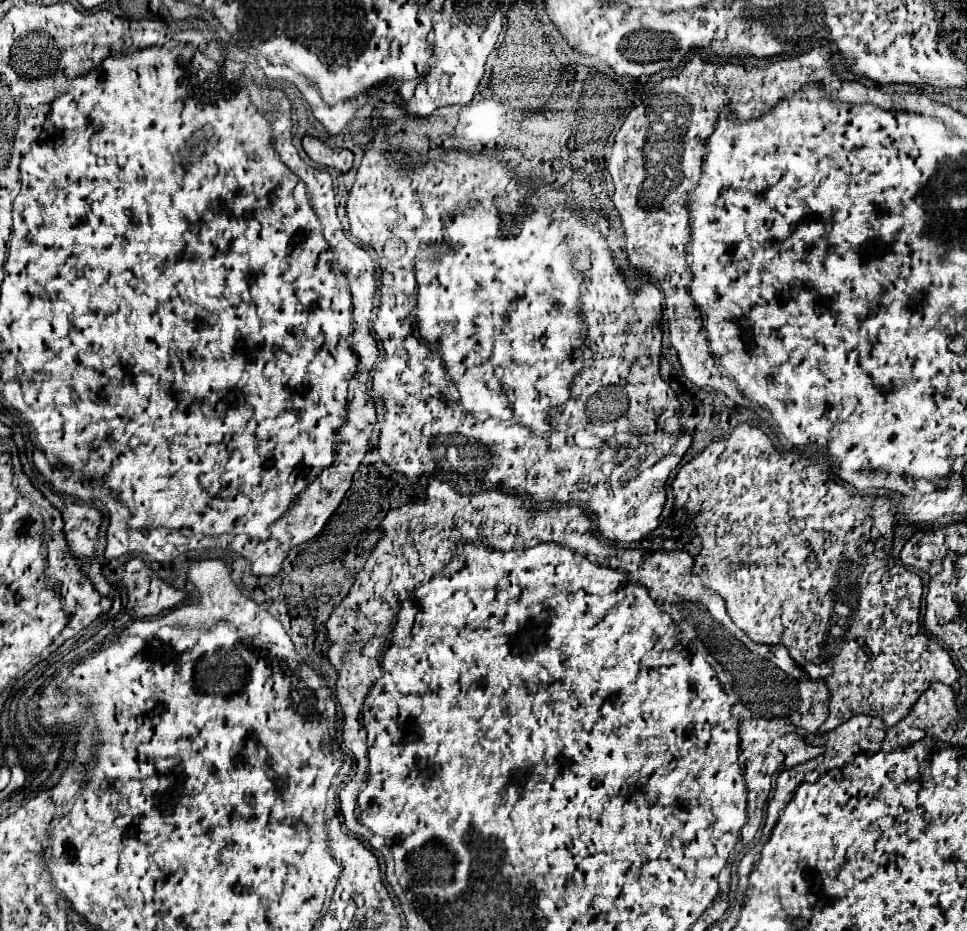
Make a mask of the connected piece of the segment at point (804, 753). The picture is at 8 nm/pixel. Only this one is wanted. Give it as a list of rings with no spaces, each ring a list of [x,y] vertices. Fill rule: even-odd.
[[[796,734],[784,736],[782,742],[780,742],[780,750],[786,754],[786,760],[784,760],[784,766],[786,766],[786,768],[792,768],[792,766],[796,766],[796,764],[814,760],[814,758],[818,758],[820,754],[824,754],[824,748],[822,748],[822,746],[806,744],[806,742],[804,742],[800,736],[796,736]]]

